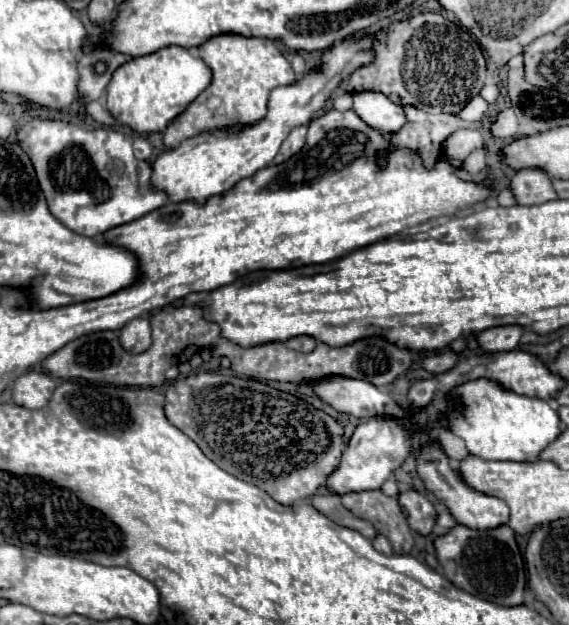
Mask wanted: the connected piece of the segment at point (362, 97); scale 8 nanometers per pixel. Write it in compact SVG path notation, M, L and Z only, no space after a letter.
M373 91L355 93L353 101L355 101L353 111L367 125L379 129L385 135L397 133L407 123L403 107L395 105L393 101L389 101L383 93L373 93Z

